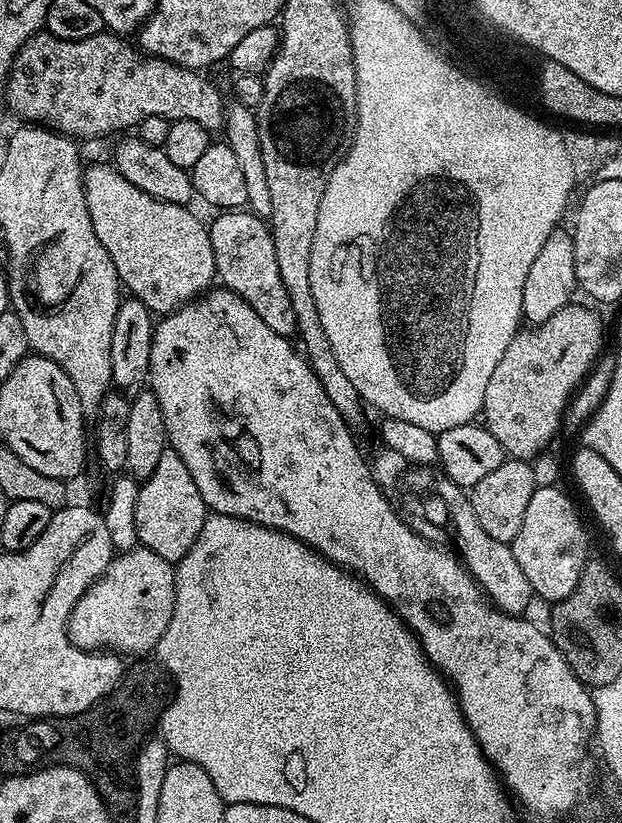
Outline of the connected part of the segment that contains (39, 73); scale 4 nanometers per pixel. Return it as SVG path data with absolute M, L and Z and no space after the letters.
M47 30L35 32L12 60L6 89L7 111L24 122L42 122L43 127L60 132L63 136L71 136L77 142L92 140L95 136L106 135L107 132L123 133L125 130L135 129L151 116L161 116L170 122L198 122L198 126L202 126L210 134L219 133L223 129L226 102L220 98L219 90L210 81L200 77L203 75L197 69L169 64L167 60L145 59L133 45L132 49L124 40L127 39L107 30L81 40L58 38Z

